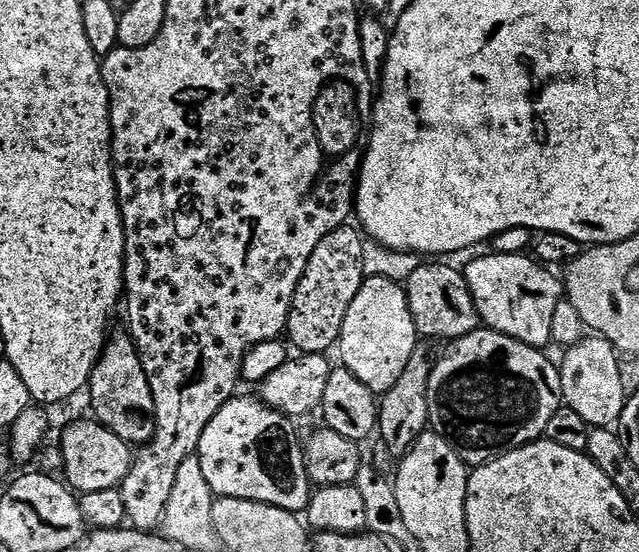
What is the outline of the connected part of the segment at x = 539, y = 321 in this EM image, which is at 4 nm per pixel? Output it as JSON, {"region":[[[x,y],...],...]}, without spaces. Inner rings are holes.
{"region":[[[491,252],[476,258],[468,267],[463,267],[462,273],[468,284],[468,291],[476,301],[476,313],[479,314],[481,323],[487,329],[497,330],[499,334],[510,336],[527,346],[544,348],[551,343],[551,324],[554,320],[555,310],[562,303],[562,282],[559,277],[551,274],[551,269],[537,264],[531,257],[523,258],[520,254],[511,252]]]}

